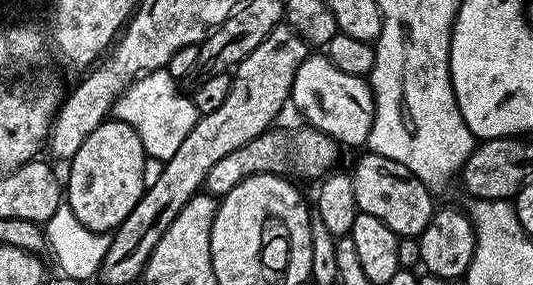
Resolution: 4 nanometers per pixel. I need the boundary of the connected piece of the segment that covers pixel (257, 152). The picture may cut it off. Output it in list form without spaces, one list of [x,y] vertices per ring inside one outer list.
[[[300,125],[297,131],[276,130],[263,131],[261,135],[254,137],[254,141],[242,145],[242,149],[234,149],[234,153],[221,157],[210,168],[203,190],[213,197],[223,197],[226,193],[230,193],[234,185],[238,185],[243,179],[248,179],[252,175],[288,177],[291,176],[291,171],[296,175],[301,175],[304,179],[319,181],[337,166],[336,158],[339,157],[341,148],[336,140],[322,133],[317,127]]]

